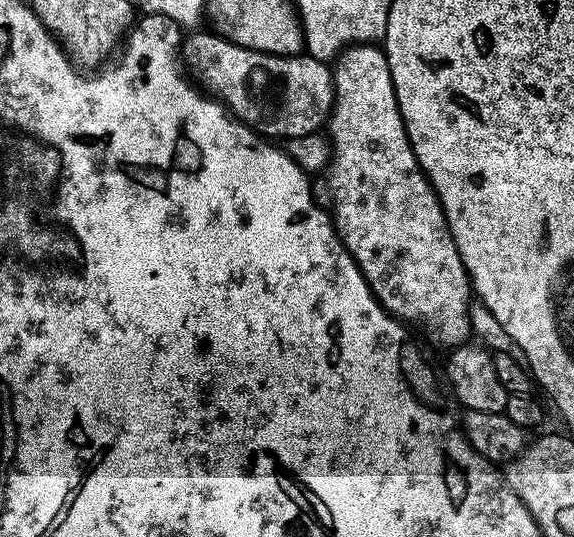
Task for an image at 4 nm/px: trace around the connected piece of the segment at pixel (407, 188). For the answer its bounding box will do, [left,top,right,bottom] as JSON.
[327,45,470,344]

